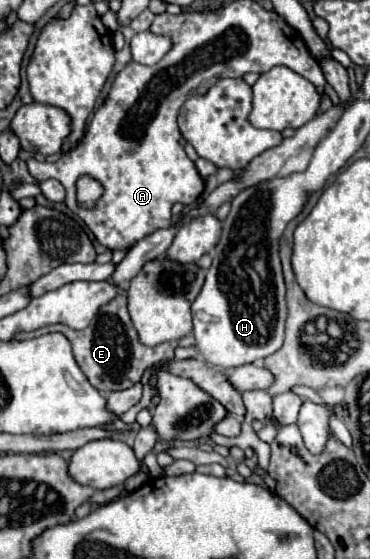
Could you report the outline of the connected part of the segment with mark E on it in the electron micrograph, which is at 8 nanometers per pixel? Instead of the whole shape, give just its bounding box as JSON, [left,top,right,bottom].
[60,293,174,393]

